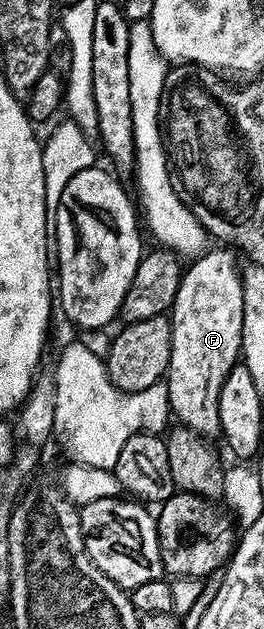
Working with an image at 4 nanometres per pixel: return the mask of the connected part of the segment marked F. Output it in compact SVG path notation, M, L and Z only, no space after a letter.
M227 247L208 248L202 255L196 256L186 266L181 283L177 287L175 301L169 310L171 323L171 354L165 384L167 401L171 404L171 413L180 426L195 433L213 435L219 433L219 400L221 383L229 371L240 360L242 351L242 283L240 266L235 266L236 254Z

